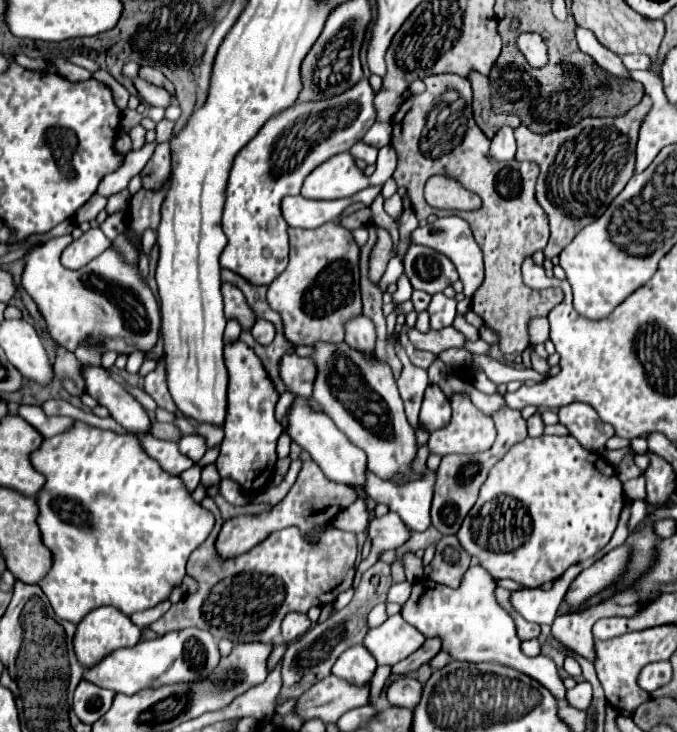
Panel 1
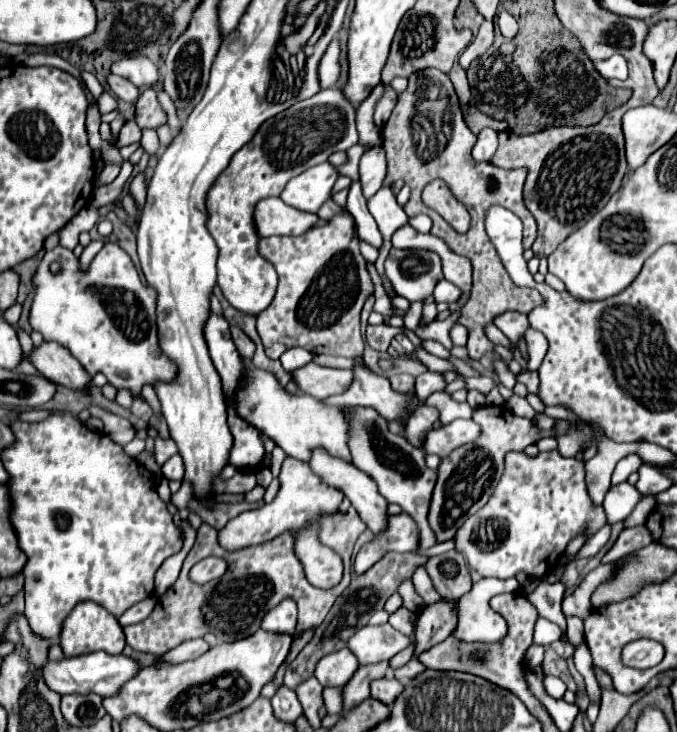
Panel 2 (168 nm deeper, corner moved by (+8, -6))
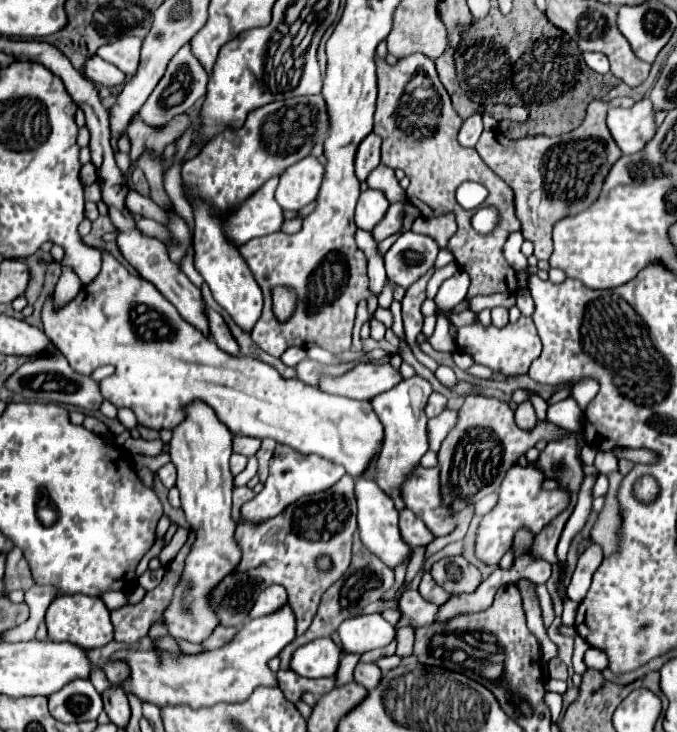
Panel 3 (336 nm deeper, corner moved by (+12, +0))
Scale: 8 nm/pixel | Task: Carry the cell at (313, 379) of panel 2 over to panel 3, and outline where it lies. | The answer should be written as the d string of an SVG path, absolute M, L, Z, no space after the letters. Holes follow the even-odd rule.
M358 364L344 376L322 378L320 390L352 400L372 400L378 394L392 390L400 380L402 374L390 364Z

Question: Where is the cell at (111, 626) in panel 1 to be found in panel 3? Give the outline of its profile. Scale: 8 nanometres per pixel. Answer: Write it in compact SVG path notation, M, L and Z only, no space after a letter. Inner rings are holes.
M62 594L52 600L46 612L46 626L48 626L48 638L54 642L70 642L80 648L98 648L106 646L112 640L112 622L110 622L110 610L98 596L86 596L86 594Z

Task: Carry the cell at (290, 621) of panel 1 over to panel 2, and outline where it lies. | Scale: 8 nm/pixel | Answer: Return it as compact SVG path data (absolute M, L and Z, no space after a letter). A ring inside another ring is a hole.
M292 600L280 602L270 614L264 616L262 630L274 634L294 634L296 632L296 604Z

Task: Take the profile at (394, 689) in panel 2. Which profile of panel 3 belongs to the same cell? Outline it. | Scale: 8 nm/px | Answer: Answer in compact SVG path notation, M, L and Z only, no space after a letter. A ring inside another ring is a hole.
M358 662L356 670L354 670L354 680L358 684L362 684L366 690L372 690L376 688L376 684L380 682L380 668L376 664L366 664L366 662Z

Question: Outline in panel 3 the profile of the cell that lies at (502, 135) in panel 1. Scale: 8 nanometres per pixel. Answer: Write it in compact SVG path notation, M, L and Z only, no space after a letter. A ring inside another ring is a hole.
M476 112L462 122L462 128L458 132L458 142L466 148L472 148L476 146L476 140L480 138L480 134L482 134L482 116Z

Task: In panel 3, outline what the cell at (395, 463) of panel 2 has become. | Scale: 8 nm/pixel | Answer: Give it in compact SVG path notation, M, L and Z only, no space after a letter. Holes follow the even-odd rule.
M418 466L404 484L404 502L434 536L448 536L456 528L452 508L442 504L440 468Z

